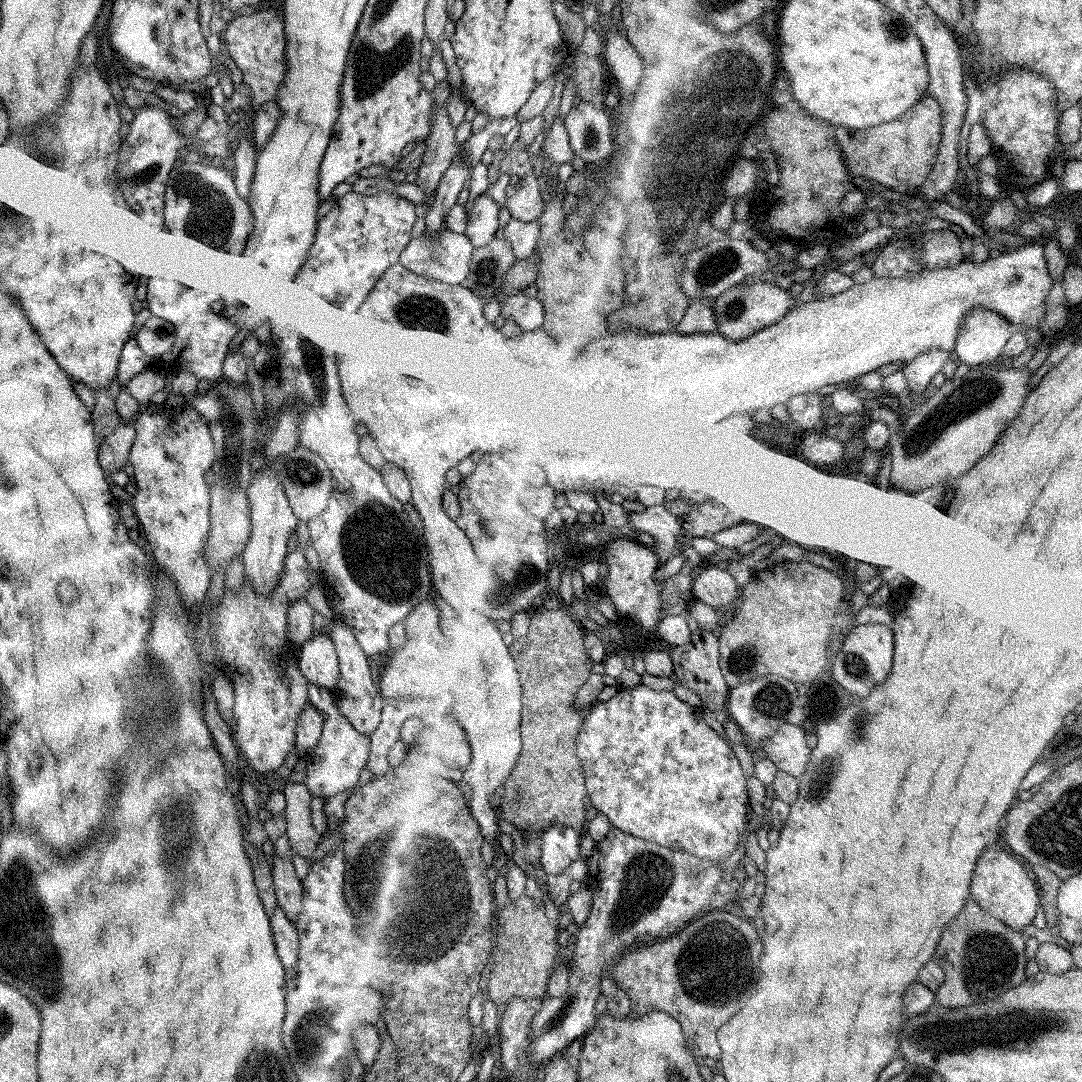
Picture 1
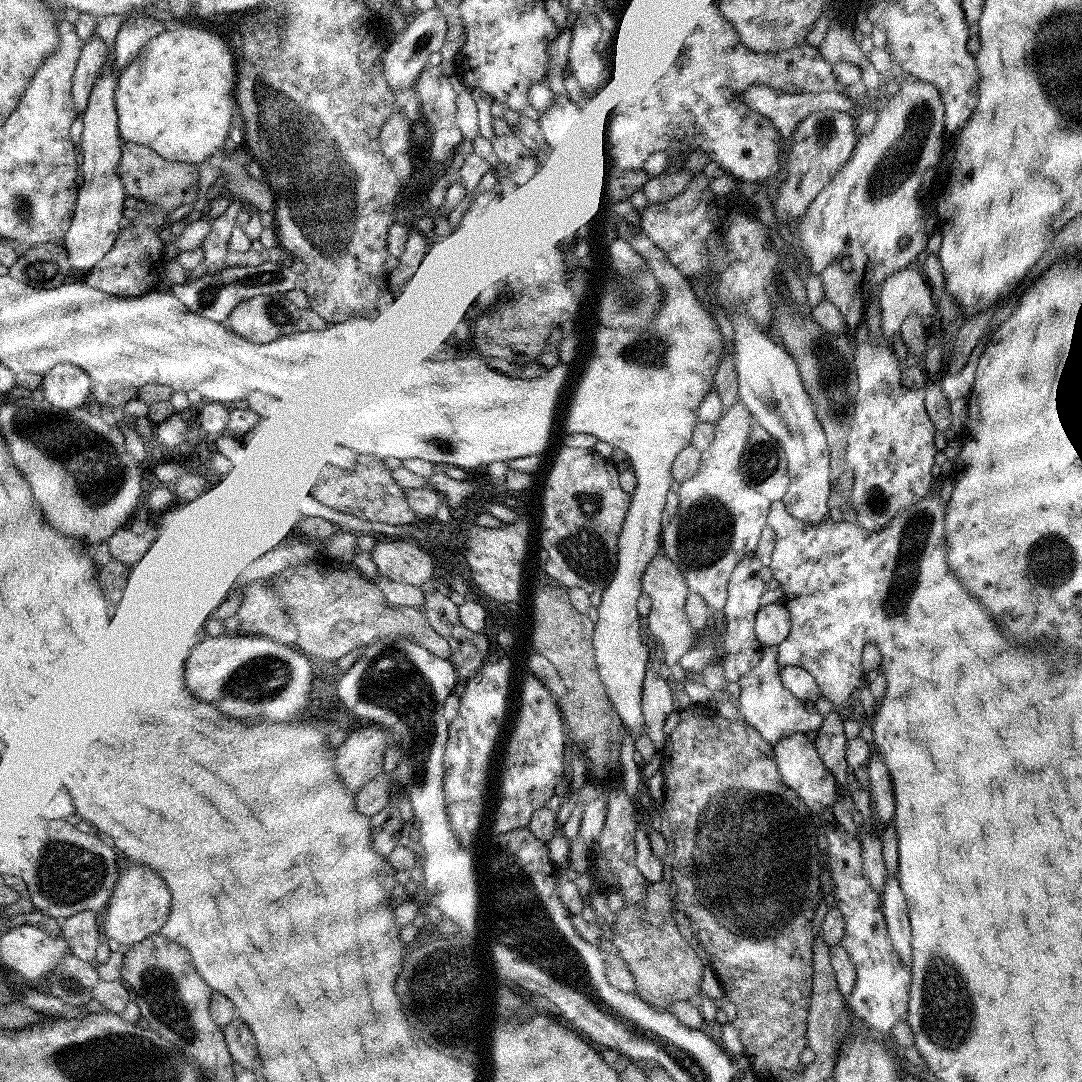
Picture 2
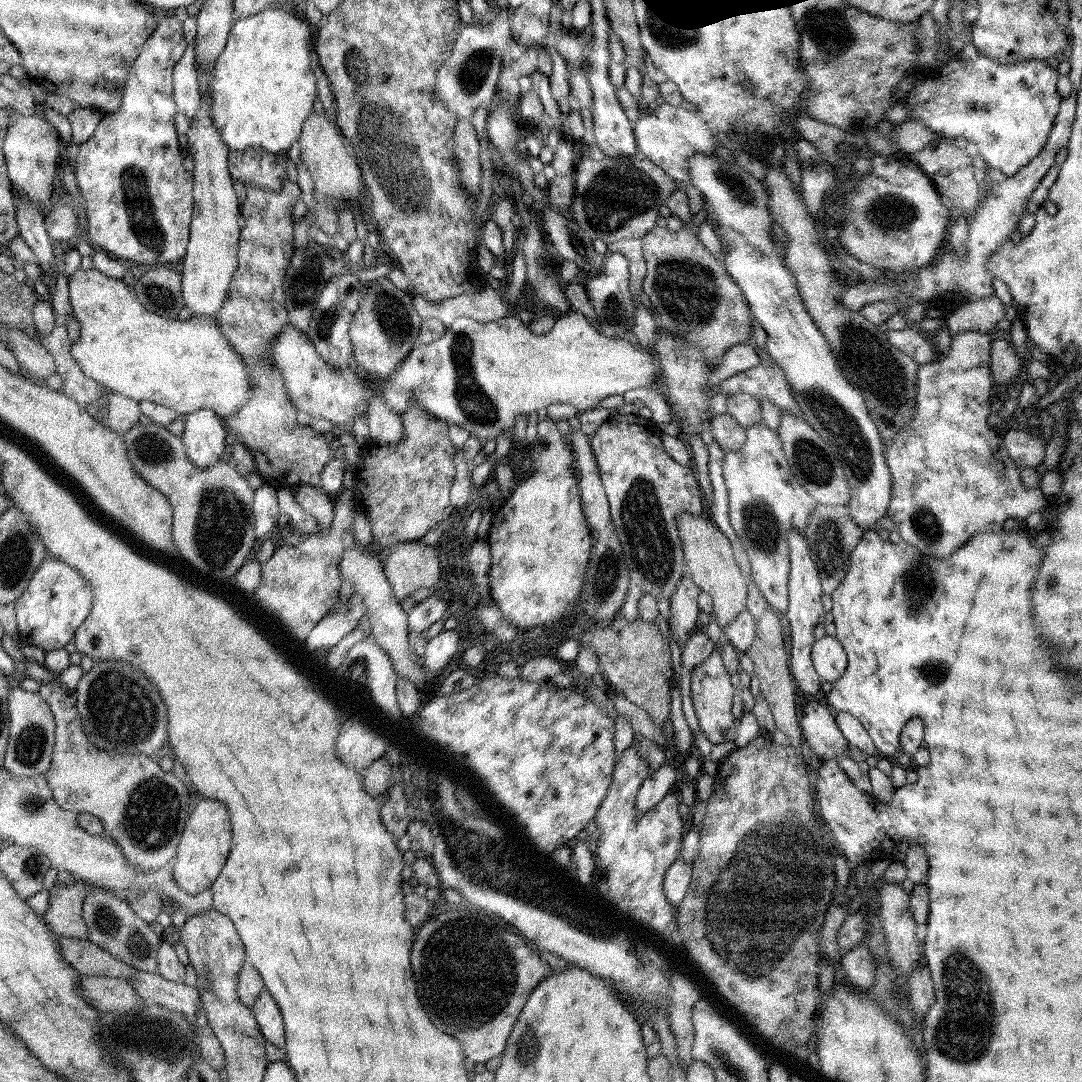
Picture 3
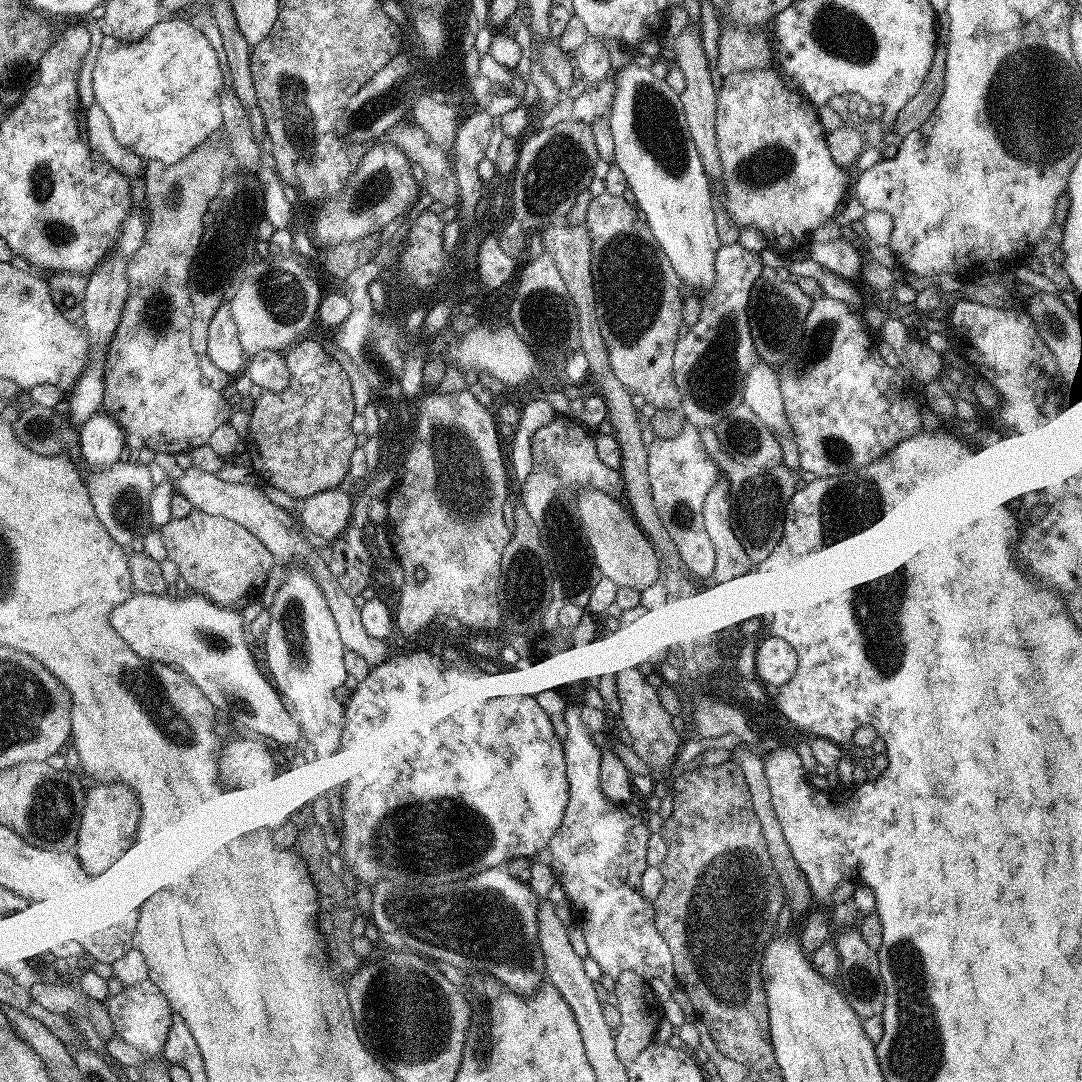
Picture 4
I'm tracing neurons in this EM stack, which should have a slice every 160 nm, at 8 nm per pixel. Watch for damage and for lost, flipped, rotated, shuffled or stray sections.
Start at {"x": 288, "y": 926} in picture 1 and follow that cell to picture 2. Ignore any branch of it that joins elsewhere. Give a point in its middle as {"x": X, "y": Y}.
{"x": 893, "y": 899}

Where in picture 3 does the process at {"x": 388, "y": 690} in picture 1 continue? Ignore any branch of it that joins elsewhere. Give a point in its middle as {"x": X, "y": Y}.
{"x": 710, "y": 559}

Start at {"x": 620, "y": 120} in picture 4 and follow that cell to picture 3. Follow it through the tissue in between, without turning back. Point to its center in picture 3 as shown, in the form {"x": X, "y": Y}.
{"x": 833, "y": 408}

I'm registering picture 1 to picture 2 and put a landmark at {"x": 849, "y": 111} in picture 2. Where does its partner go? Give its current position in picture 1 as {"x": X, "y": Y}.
{"x": 242, "y": 168}

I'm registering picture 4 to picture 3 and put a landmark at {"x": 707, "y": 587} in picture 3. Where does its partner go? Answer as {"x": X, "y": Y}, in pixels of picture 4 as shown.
{"x": 630, "y": 586}

